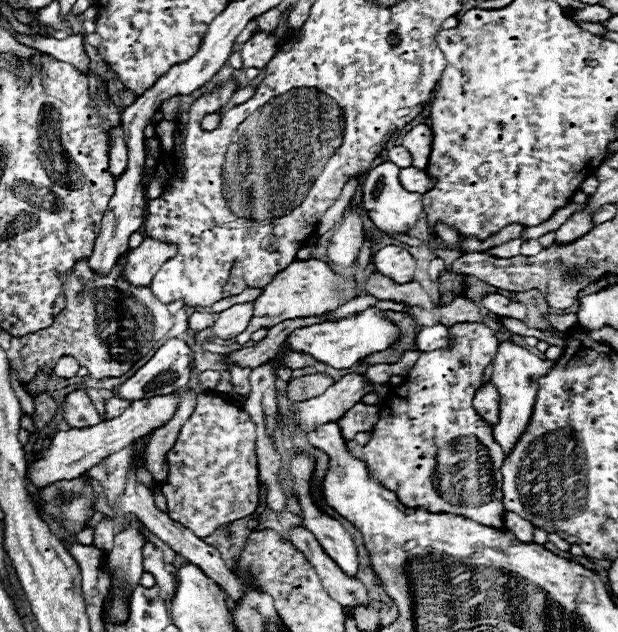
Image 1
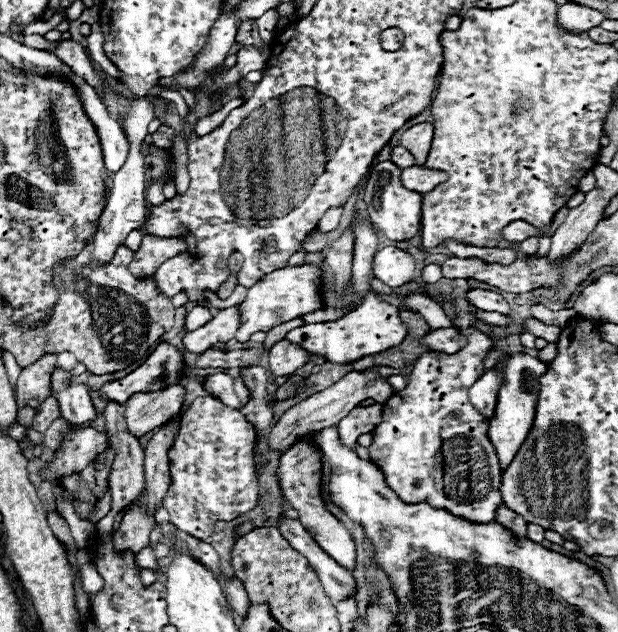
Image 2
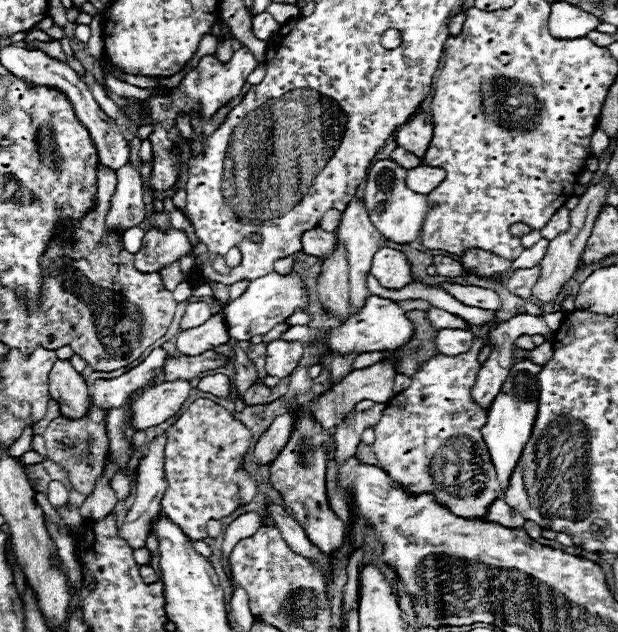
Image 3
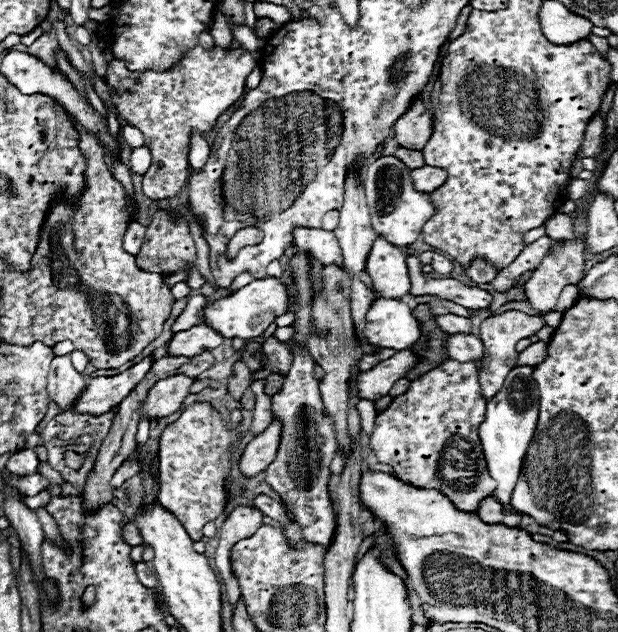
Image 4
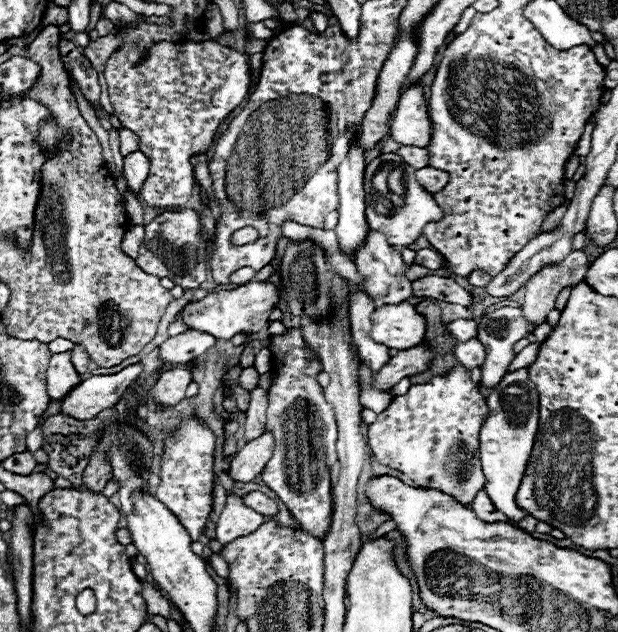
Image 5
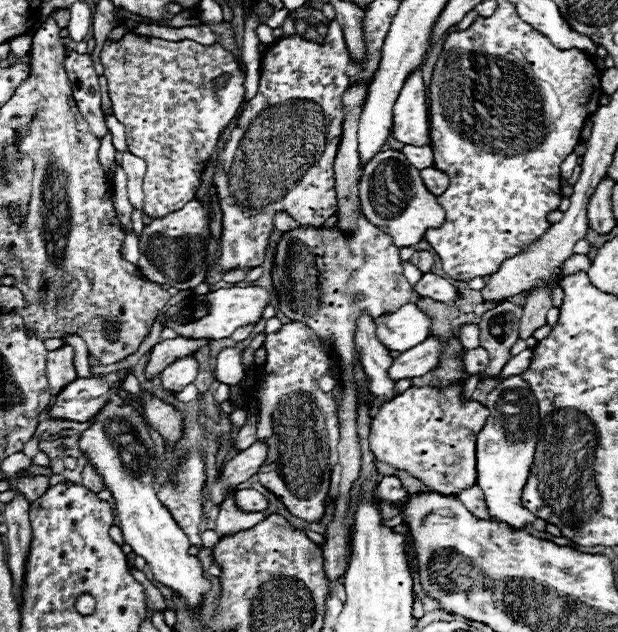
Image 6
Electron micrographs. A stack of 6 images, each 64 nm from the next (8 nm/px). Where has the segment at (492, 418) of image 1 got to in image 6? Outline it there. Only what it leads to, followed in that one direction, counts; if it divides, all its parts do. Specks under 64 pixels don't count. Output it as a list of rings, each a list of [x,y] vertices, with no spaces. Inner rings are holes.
[[[508,300],[500,302],[496,308],[482,314],[480,342],[490,356],[486,368],[488,378],[498,378],[504,364],[510,360],[510,348],[518,340],[518,322],[522,316],[522,306]]]

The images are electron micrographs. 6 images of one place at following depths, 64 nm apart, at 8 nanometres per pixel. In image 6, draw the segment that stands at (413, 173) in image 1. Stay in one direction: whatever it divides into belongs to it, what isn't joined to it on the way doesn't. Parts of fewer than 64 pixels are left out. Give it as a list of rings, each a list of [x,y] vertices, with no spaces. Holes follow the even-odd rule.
[[[424,168],[420,170],[420,176],[426,184],[426,188],[434,194],[434,196],[442,196],[450,184],[448,180],[448,174],[442,172],[442,170],[436,170],[436,168]]]

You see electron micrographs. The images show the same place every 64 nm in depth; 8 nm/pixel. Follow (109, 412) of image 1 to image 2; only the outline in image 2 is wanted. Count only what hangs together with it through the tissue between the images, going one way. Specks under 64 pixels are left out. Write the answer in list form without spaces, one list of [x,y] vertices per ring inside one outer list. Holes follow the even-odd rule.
[[[108,402],[104,408],[104,418],[106,418],[106,432],[110,438],[110,446],[114,450],[114,462],[112,462],[112,472],[108,478],[110,494],[112,496],[112,510],[95,524],[96,537],[101,538],[113,532],[114,517],[118,510],[124,506],[130,506],[136,502],[140,490],[144,488],[144,472],[142,472],[142,462],[144,462],[144,450],[136,438],[132,438],[126,432],[126,422],[124,422],[124,406],[122,404],[112,404]]]

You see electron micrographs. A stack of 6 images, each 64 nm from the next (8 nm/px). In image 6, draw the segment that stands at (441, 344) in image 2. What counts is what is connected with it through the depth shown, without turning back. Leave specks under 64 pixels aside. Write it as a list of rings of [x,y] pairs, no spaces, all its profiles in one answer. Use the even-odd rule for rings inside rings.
[[[484,348],[464,352],[464,366],[466,366],[466,372],[470,376],[480,376],[480,380],[484,380],[488,362],[490,362],[490,358],[488,358],[488,352]]]

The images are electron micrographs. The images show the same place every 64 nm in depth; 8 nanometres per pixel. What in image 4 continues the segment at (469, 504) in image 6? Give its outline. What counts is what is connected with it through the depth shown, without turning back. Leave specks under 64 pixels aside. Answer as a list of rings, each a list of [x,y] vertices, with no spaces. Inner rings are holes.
[[[486,496],[480,502],[476,514],[486,524],[506,524],[506,526],[514,526],[514,528],[520,524],[520,514],[508,514],[508,512],[504,512],[502,504],[496,498],[492,498],[492,496]]]

